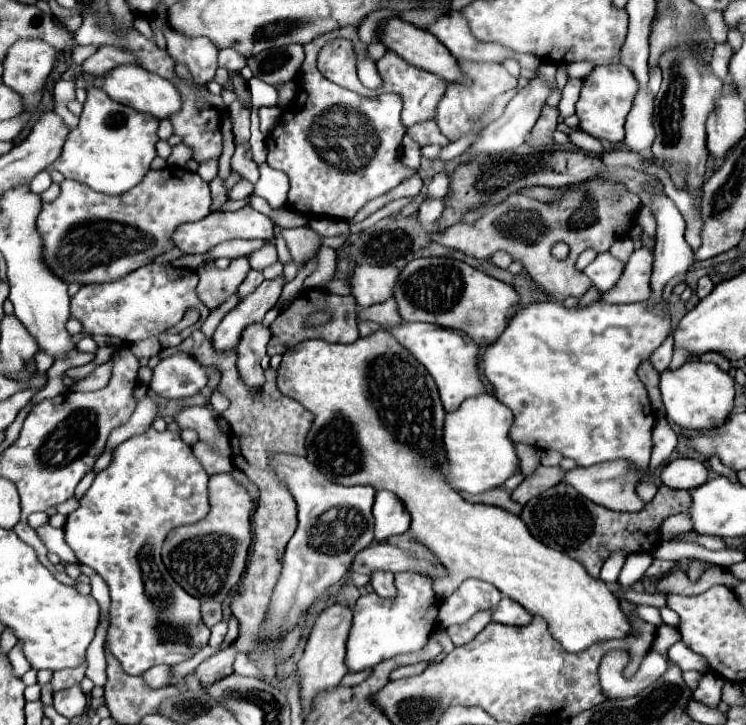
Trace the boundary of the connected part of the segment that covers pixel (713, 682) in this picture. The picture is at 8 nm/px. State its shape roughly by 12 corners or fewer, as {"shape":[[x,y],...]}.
{"shape":[[705,673],[693,699],[717,707],[725,679]]}

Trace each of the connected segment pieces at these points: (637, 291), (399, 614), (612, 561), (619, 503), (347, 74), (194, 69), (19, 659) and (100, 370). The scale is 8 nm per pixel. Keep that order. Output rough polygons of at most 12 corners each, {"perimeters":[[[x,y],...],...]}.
{"perimeters":[[[633,251],[607,303],[641,303],[651,297],[653,253]],[[395,575],[397,597],[359,597],[349,671],[417,651],[435,631],[431,579]],[[615,551],[604,562],[599,578],[617,582],[627,555]],[[627,463],[575,467],[561,483],[615,511],[641,511]],[[347,39],[329,41],[317,67],[327,79],[361,95],[375,93],[357,77]],[[163,25],[167,53],[207,85],[219,67],[207,37],[185,37]],[[19,645],[9,651],[13,673],[21,677],[31,669]],[[113,361],[99,365],[89,377],[75,381],[71,391],[95,391],[111,377]]]}

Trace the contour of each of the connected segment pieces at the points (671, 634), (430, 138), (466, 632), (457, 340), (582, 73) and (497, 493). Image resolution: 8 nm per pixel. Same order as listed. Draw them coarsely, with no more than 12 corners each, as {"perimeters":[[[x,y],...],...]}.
{"perimeters":[[[669,625],[657,627],[653,649],[667,655],[667,649],[681,639]],[[433,119],[409,127],[419,145],[447,145]],[[479,611],[467,623],[447,627],[455,645],[469,643],[487,623],[491,611]],[[431,323],[383,327],[435,379],[445,411],[485,391],[479,347]],[[577,61],[569,65],[569,77],[587,77],[595,63]],[[491,489],[481,495],[461,493],[467,501],[487,503],[511,513],[521,513],[521,505],[505,489]]]}

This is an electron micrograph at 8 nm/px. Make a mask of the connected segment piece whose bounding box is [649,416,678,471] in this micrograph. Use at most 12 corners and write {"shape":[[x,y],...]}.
{"shape":[[666,417],[652,432],[649,471],[667,461],[678,442]]}

